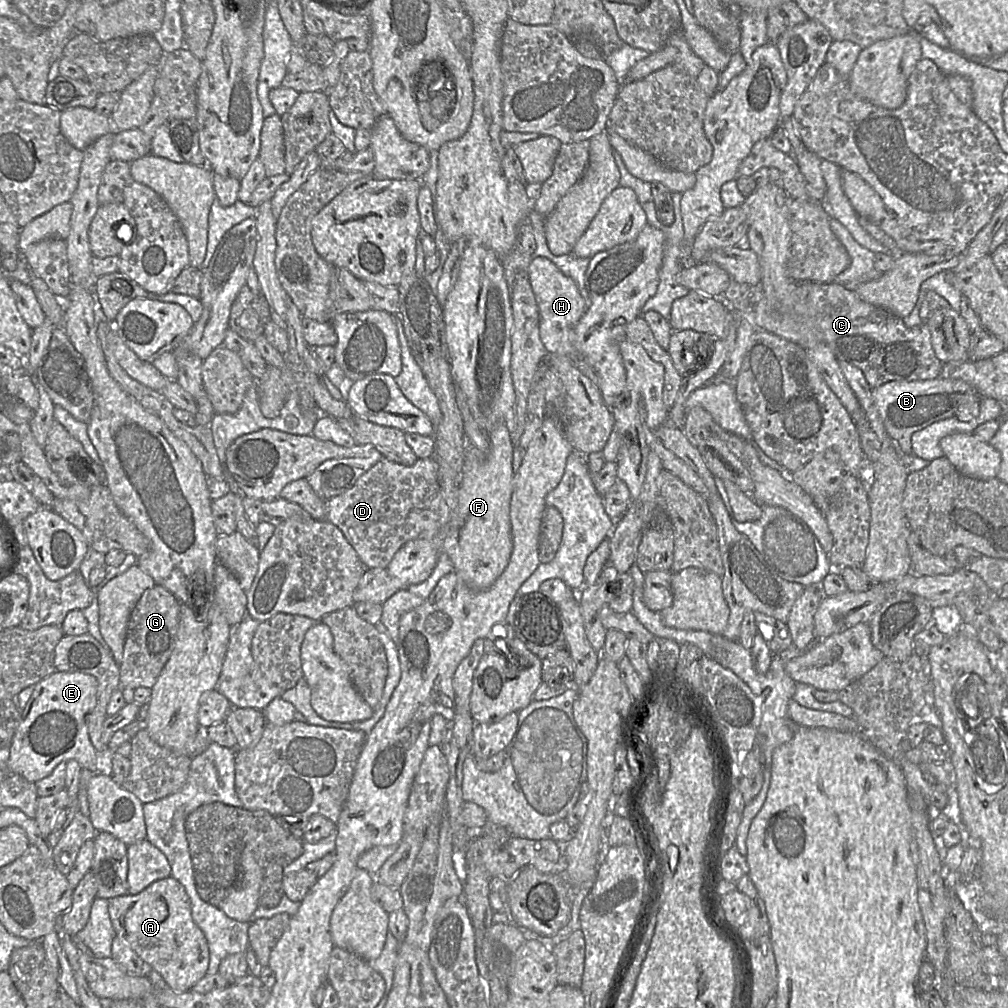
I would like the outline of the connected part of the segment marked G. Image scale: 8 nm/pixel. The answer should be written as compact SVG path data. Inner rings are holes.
M163 586L144 591L133 608L127 626L120 670L120 685L130 689L152 688L174 649L181 603Z

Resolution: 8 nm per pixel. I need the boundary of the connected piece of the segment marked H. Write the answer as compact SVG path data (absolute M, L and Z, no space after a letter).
M543 257L531 259L527 274L539 309L540 339L547 352L549 355L570 358L583 375L595 384L599 384L599 378L595 370L576 353L574 347L575 328L586 312L586 304L575 282L564 275L550 260Z

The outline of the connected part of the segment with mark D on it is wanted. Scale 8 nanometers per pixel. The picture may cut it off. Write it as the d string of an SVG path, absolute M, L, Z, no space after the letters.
M384 457L378 463L376 463L371 469L369 469L365 474L363 474L349 490L326 501L325 520L333 523L343 532L347 541L355 549L360 561L366 568L387 569L396 552L404 544L406 544L408 541L419 538L433 539L442 531L451 515L452 511L450 510L449 506L447 505L442 495L441 485L438 478L438 465L434 458L424 458L424 459L420 458L415 462L414 465L405 466L399 463L389 461L387 458Z

